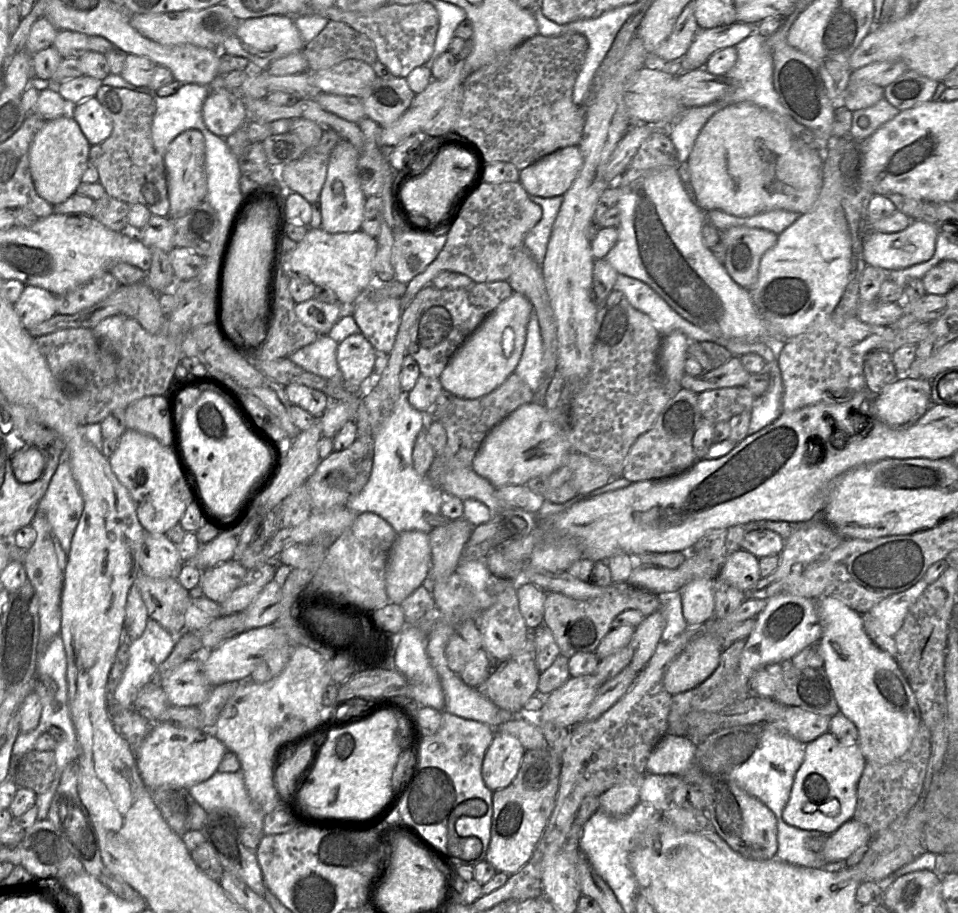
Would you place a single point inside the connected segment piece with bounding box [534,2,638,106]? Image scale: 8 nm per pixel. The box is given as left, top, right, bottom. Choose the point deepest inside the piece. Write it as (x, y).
(600, 31)

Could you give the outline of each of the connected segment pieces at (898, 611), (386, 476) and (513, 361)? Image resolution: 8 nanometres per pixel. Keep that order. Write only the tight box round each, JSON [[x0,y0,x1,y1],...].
[[864,579,928,637],[345,392,446,534],[439,293,533,399]]

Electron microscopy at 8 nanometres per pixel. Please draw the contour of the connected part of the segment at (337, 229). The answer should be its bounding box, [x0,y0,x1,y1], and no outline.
[320,140,367,234]

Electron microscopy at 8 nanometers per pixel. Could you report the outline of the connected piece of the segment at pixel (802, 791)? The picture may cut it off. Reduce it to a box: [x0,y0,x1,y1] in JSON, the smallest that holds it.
[782,731,865,835]

